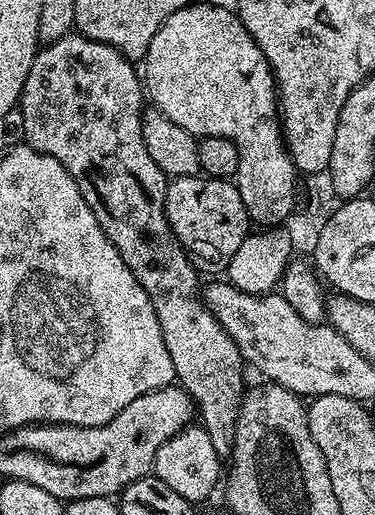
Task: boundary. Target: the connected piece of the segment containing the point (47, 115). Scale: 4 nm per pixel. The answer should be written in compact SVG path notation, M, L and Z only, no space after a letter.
M71 34L60 38L56 42L39 47L38 54L32 62L32 70L28 70L28 78L22 87L22 98L20 101L20 112L22 108L22 132L26 135L24 140L29 147L34 148L38 152L48 154L52 158L56 158L64 166L64 170L68 170L68 174L72 174L76 186L80 186L80 194L84 194L84 202L88 202L92 214L96 214L96 222L100 222L100 226L104 230L104 234L112 242L112 246L116 246L116 250L120 250L120 258L124 258L124 262L128 266L128 270L132 270L136 282L140 282L140 286L144 286L144 290L152 302L152 310L156 310L156 318L160 322L160 330L164 334L164 346L168 346L168 354L172 354L172 366L174 367L177 383L185 388L194 401L197 415L200 417L201 427L205 428L208 435L212 438L212 446L216 446L216 454L226 458L234 451L236 422L238 421L238 411L242 405L242 397L244 395L244 387L242 388L244 358L240 354L236 342L228 334L228 330L224 330L221 322L210 313L210 307L206 305L203 293L200 291L200 284L198 288L199 269L190 263L189 258L186 257L186 252L180 246L180 242L174 237L173 230L170 229L170 223L166 217L166 185L168 177L166 173L160 170L160 166L156 166L156 162L152 162L152 154L148 154L148 146L144 146L144 134L142 133L144 84L140 79L139 69L137 72L134 68L137 67L127 60L125 56L119 54L112 46L108 46L104 42L89 40L81 34Z

